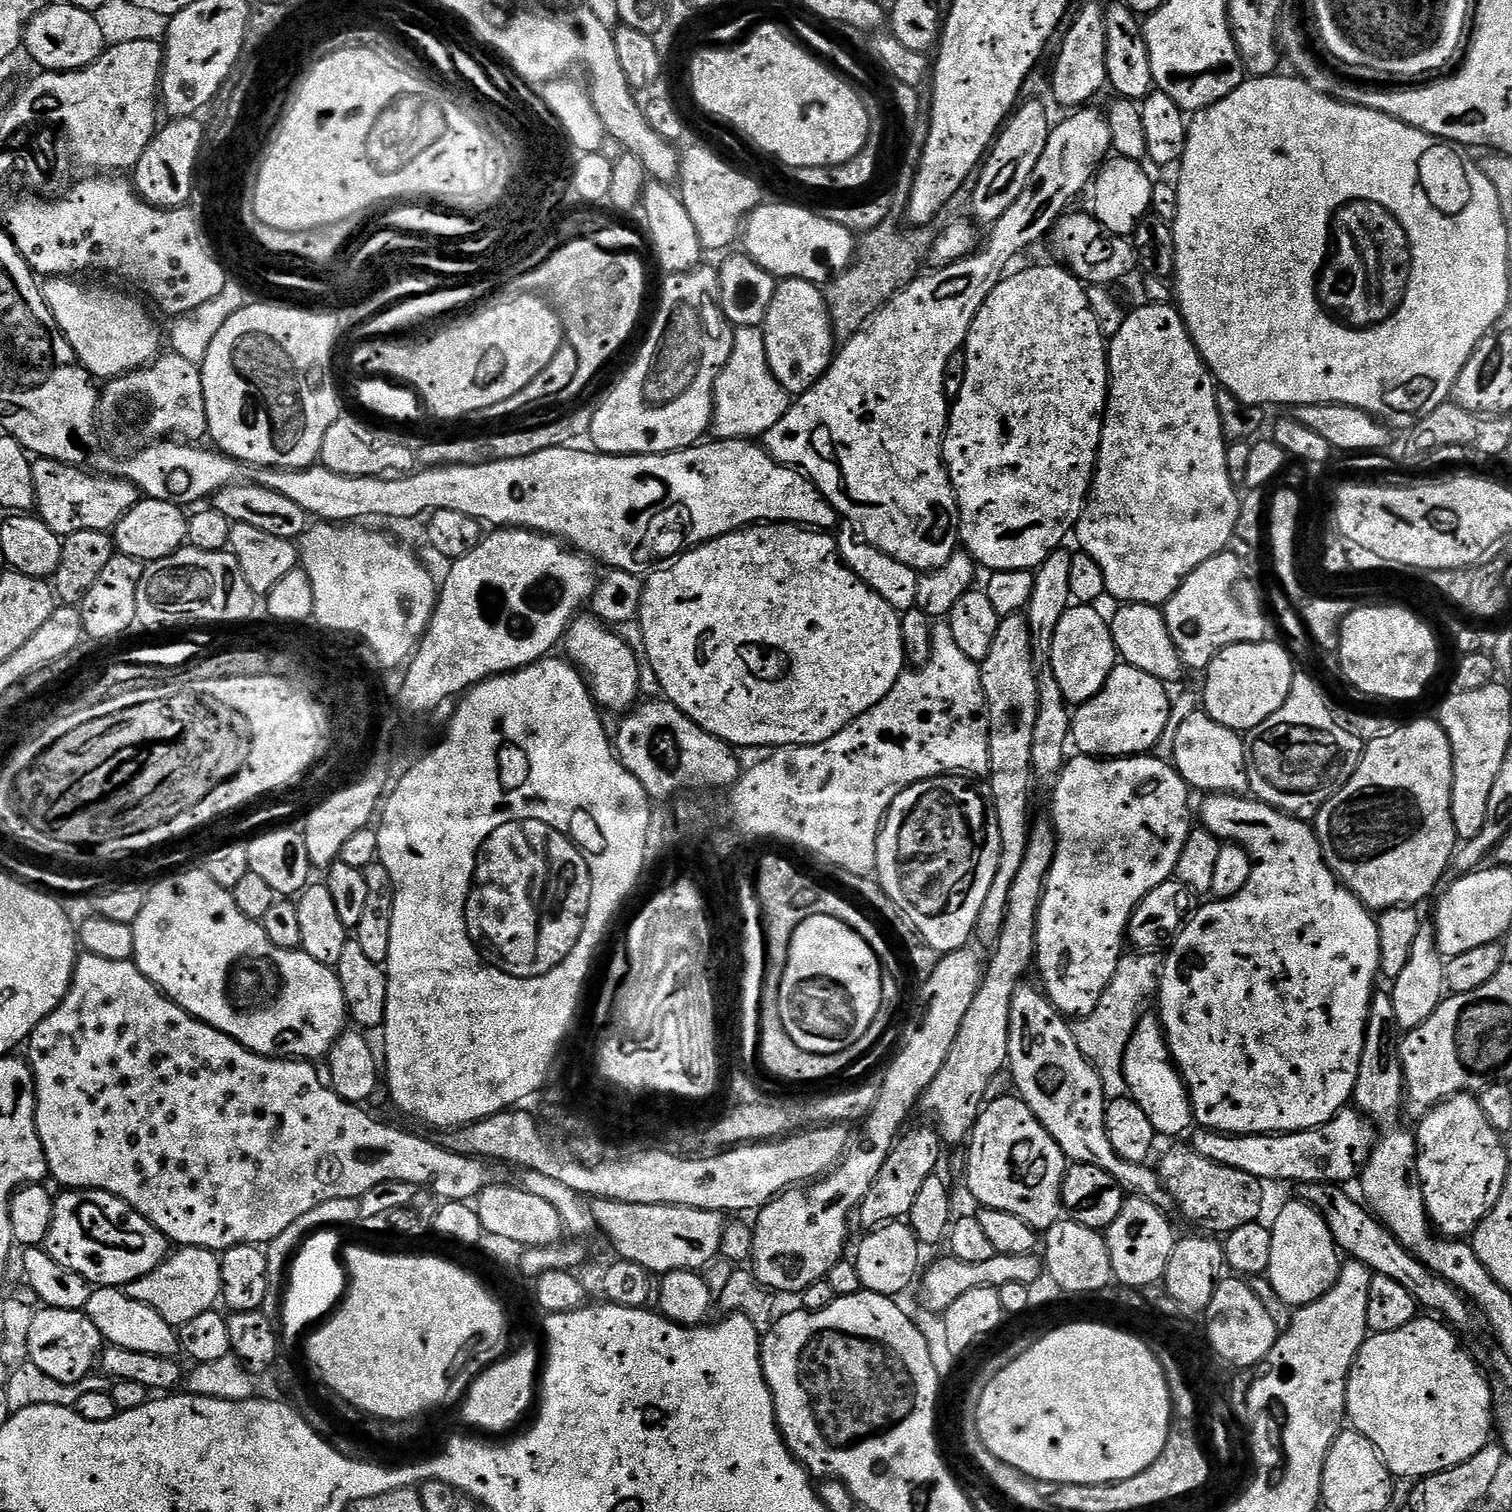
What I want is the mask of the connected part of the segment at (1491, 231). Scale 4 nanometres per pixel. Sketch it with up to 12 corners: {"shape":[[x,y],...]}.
{"shape":[[1253,76],[1187,125],[1223,391],[1393,429],[1503,321],[1451,140]]}

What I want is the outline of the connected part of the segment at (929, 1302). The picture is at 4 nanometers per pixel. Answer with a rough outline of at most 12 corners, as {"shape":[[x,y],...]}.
{"shape":[[950,1254],[919,1281],[942,1314],[969,1290],[1029,1286],[1042,1276],[1033,1254],[968,1263]]}

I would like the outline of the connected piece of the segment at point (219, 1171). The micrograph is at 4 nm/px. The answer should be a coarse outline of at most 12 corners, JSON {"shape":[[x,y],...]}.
{"shape":[[77,955],[33,1030],[51,1179],[268,1246],[483,1159]]}

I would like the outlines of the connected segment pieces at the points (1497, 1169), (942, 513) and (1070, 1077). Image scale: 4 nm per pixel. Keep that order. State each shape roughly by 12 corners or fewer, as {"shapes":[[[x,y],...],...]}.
{"shapes":[[[1472,1094],[1414,1132],[1433,1229],[1471,1237],[1510,1175]],[[1048,134],[971,256],[843,341],[763,447],[878,550],[951,558],[946,366],[1111,153]],[[1035,983],[1010,1002],[1007,1067],[1072,1164],[1173,1207],[1106,1134],[1104,1082]]]}

